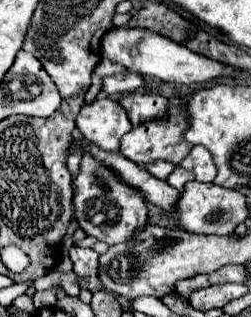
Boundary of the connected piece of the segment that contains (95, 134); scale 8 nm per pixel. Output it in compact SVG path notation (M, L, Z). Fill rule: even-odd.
M109 97L85 103L75 119L75 125L85 139L97 143L103 151L119 151L121 137L133 127L123 107Z

